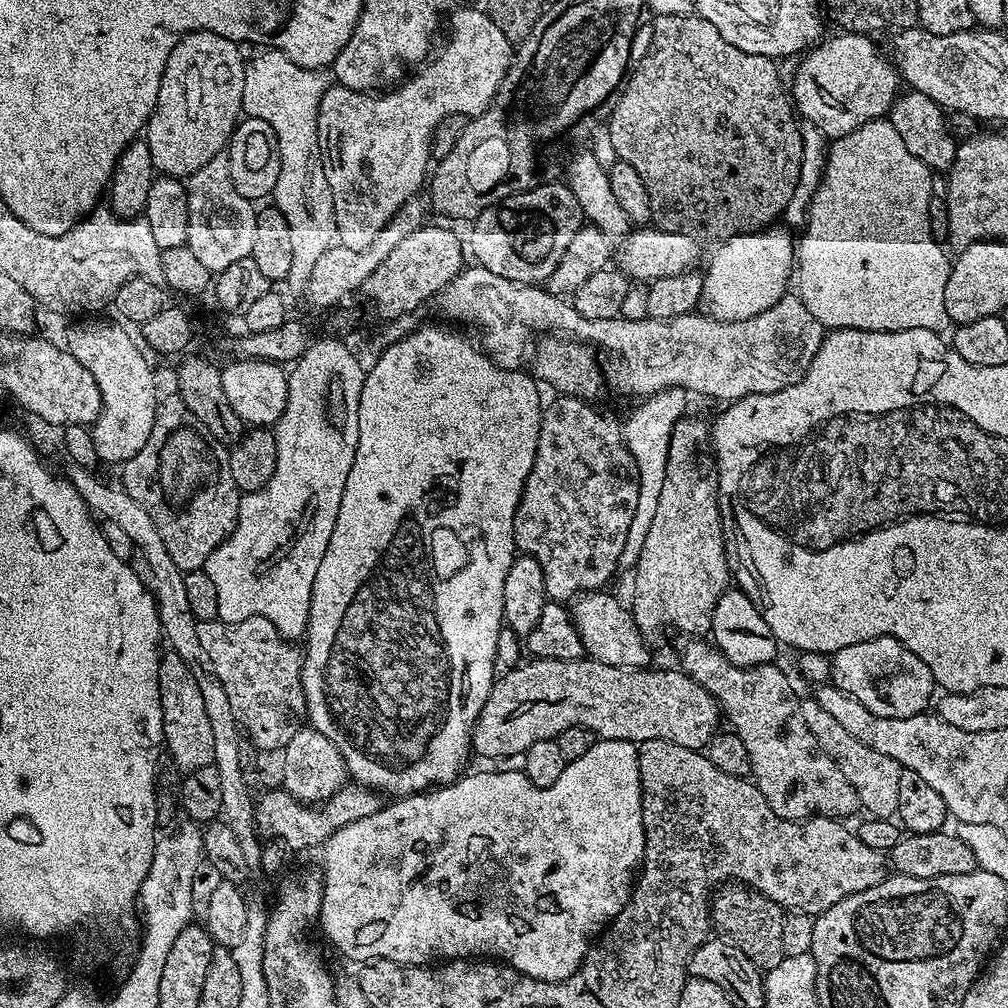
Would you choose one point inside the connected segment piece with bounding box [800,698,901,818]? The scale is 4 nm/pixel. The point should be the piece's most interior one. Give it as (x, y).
(875, 778)

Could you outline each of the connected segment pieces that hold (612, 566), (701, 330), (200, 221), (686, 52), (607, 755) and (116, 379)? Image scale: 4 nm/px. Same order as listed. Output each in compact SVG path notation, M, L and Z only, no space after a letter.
M557 395L556 400L547 401L540 417L540 433L538 446L534 454L534 466L524 483L520 501L514 514L514 542L523 555L533 556L542 566L542 578L546 582L546 594L552 602L572 602L586 592L594 592L605 587L604 584L620 568L622 546L626 546L626 533L630 531L630 522L634 522L634 510L638 506L638 478L636 463L624 441L624 429L621 421L615 420L608 412L599 412L595 403L580 400L576 396Z
M479 266L465 267L458 273L436 293L435 304L453 325L473 324L480 335L479 347L500 368L516 370L523 360L525 363L535 332L570 334L571 339L605 348L612 355L613 386L635 398L647 398L667 388L682 388L723 402L774 394L804 377L826 335L796 294L785 294L770 310L738 322L716 320L707 314L642 321L582 318L572 303L550 294L547 287L510 282Z
M227 151L214 154L206 166L194 170L194 174L187 177L186 187L190 210L187 246L194 250L202 266L215 274L226 270L226 266L231 266L233 262L242 262L242 258L251 256L258 208L253 201L242 198L242 194L234 188Z
M695 14L656 16L651 21L651 28L652 37L648 40L648 49L645 50L644 57L640 61L639 59L635 61L626 83L615 97L611 116L607 120L610 140L614 144L618 160L634 166L642 182L646 182L652 211L651 223L667 232L686 234L701 242L707 240L723 242L747 232L758 232L775 225L783 217L790 198L794 198L794 190L798 187L798 178L802 170L804 149L800 133L802 124L798 119L794 100L786 87L786 80L780 77L780 72L776 69L777 61L773 57L762 54L746 54L746 50L738 50L738 46L730 46L730 42L726 42L722 34L718 34L716 27L710 26L710 22Z
M597 739L596 744L590 746L590 750L586 750L586 754L582 754L582 758L570 760L565 763L564 769L562 770L562 778L558 778L558 782L554 782L554 786L546 786L545 788L539 788L531 784L529 780L525 778L523 771L520 770L516 770L516 772L476 772L473 776L468 775L469 774L461 775L455 782L443 785L439 788L433 788L427 792L418 792L414 796L393 799L391 802L388 802L392 804L385 803L374 814L370 814L366 818L358 818L358 822L350 822L346 826L342 826L342 830L338 830L322 845L322 853L324 852L324 864L322 863L322 871L324 874L324 901L320 907L318 928L324 931L325 938L328 939L346 959L356 960L355 962L389 960L395 964L424 966L431 961L428 959L430 959L432 955L440 956L436 958L443 958L445 961L487 958L492 962L507 964L508 967L518 970L519 972L524 972L527 976L535 980L554 982L555 980L570 978L580 968L580 963L584 961L584 956L593 943L594 937L597 934L603 933L604 929L611 924L612 919L626 906L630 895L630 885L633 883L634 877L637 875L644 858L644 815L642 814L642 802L640 801L640 771L638 770L637 745L631 744L629 740Z
M92 316L73 321L73 325L66 332L64 346L86 370L90 371L94 380L98 382L99 393L102 394L102 410L90 428L98 459L103 463L110 462L119 465L133 457L138 450L142 450L146 439L150 438L158 403L156 380L149 362L138 348L139 343L134 336L133 338L130 336L128 332L130 330L117 321L114 323L110 320L98 319L100 318Z

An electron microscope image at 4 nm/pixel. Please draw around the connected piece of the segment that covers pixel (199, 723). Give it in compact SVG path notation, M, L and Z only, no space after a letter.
M171 650L160 657L158 666L158 694L162 706L162 722L164 723L163 747L172 755L172 760L187 774L214 761L214 733L210 731L210 722L206 719L206 705L202 702L202 694L198 690L198 682L194 674L190 674L190 666L178 658Z

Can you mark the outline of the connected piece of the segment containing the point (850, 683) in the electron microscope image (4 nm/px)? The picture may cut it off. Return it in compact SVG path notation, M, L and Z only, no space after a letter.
M893 636L870 638L854 646L846 646L831 657L831 683L846 694L858 698L866 710L882 718L910 718L919 716L933 699L932 691L938 685L930 666L918 658L902 642Z

